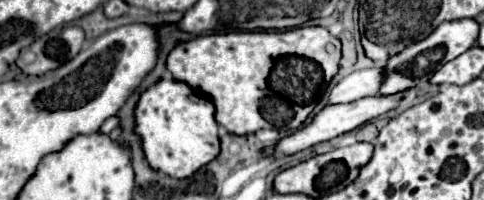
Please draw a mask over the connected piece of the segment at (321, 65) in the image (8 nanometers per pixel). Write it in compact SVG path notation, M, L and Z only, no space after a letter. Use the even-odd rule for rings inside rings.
M324 27L260 33L236 31L228 35L202 35L180 43L168 55L166 67L176 81L208 95L216 107L216 121L234 135L250 135L258 129L296 131L312 113L310 103L316 105L330 79L338 73L340 47L340 39L332 37ZM272 61L276 61L274 67ZM268 69L272 69L270 77ZM276 93L288 101L276 97Z

